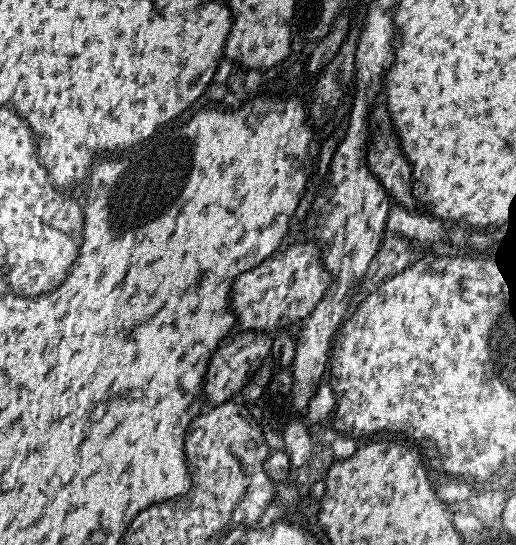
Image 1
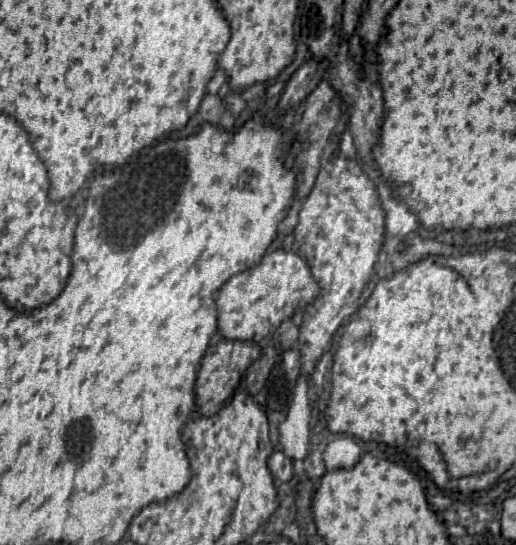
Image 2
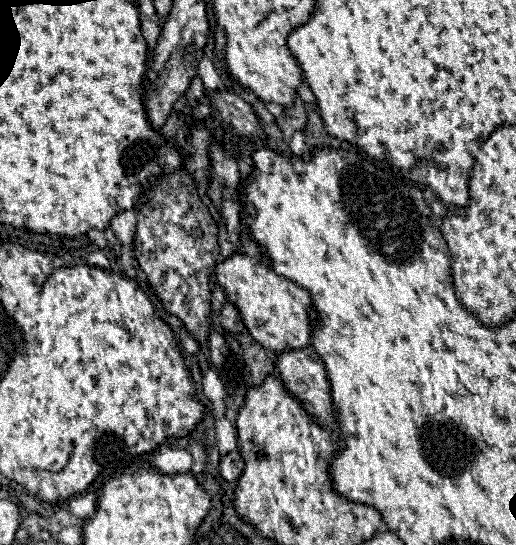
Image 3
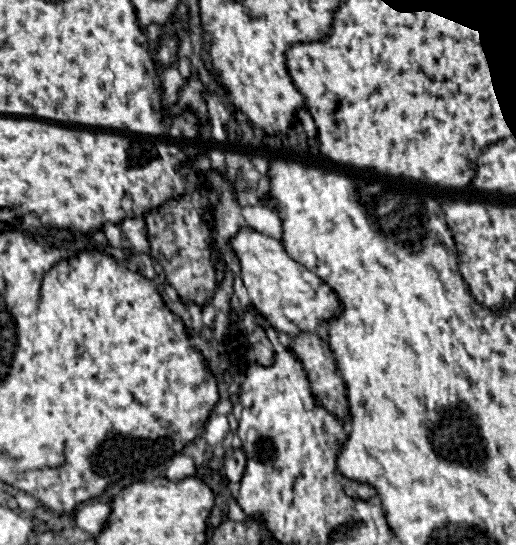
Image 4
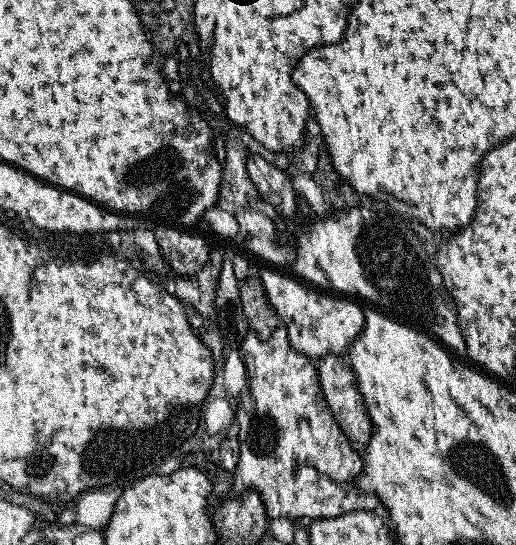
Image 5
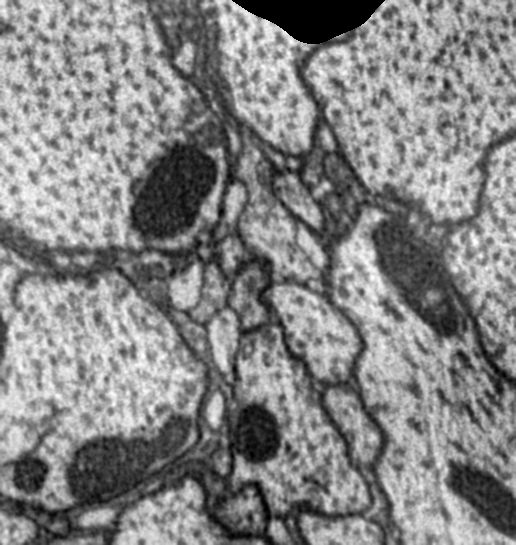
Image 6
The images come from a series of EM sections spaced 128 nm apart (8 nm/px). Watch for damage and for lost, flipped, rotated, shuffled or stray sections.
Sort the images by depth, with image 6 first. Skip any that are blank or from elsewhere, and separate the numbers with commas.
6, 5, 4, 3, 2, 1

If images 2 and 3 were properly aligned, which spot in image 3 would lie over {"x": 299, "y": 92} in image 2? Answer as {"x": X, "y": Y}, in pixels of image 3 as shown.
{"x": 216, "y": 92}

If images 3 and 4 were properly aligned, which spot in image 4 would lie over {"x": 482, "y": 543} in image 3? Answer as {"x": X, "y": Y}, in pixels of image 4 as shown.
{"x": 478, "y": 523}

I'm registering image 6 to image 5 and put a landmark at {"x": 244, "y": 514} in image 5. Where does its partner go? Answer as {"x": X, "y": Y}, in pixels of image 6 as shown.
{"x": 241, "y": 520}

